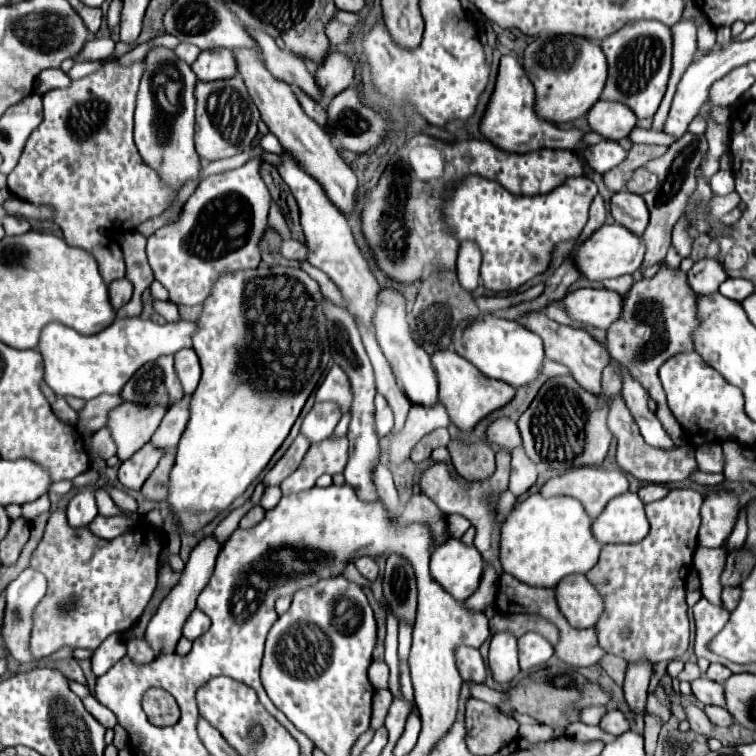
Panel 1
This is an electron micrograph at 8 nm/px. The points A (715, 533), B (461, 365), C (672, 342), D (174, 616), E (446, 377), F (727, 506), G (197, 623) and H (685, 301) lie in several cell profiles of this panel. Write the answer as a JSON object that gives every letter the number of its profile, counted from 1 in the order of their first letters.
{"A":1,"B":2,"C":3,"D":4,"E":2,"F":1,"G":5,"H":3}

